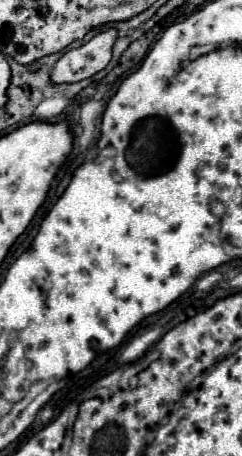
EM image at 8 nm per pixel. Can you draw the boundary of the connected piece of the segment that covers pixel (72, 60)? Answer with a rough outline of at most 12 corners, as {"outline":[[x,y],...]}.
{"outline":[[108,28],[66,52],[52,68],[56,84],[94,76],[112,58],[118,30]]}

